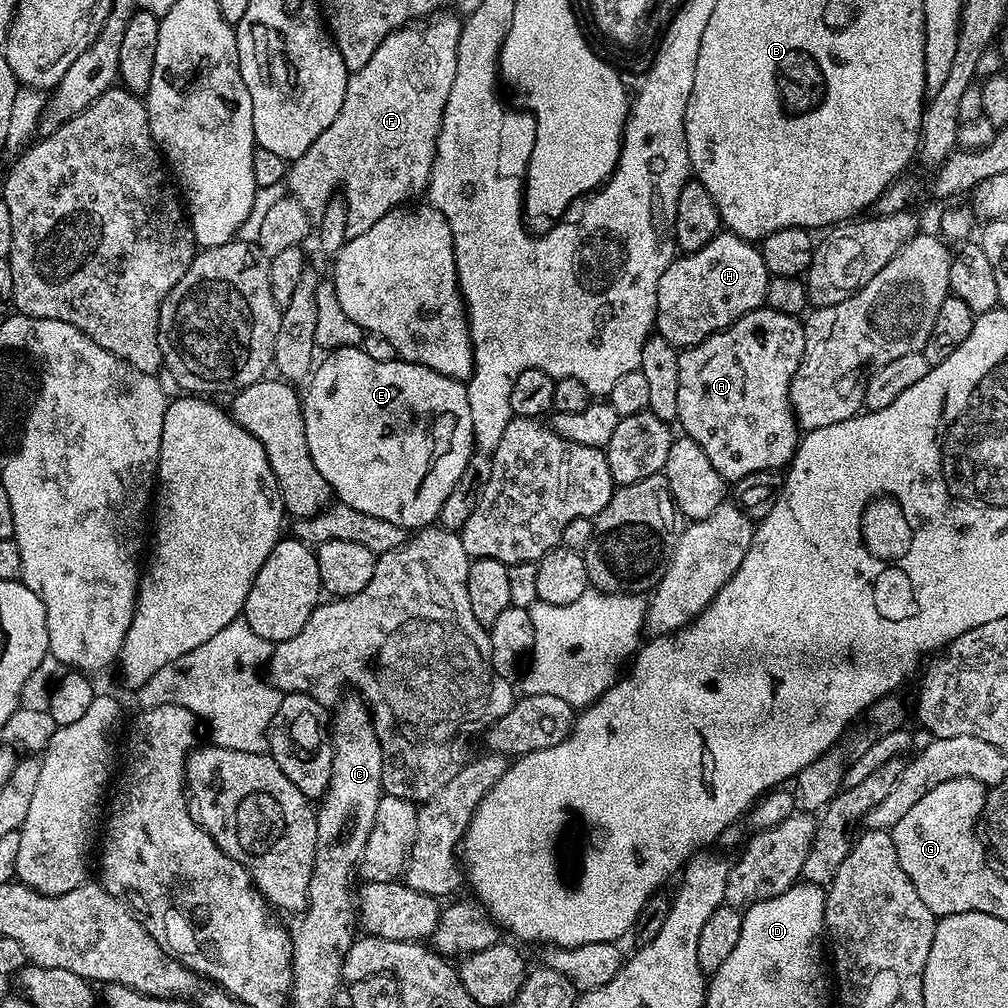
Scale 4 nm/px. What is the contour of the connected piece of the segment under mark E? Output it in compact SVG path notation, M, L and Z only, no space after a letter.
M360 346L338 348L329 351L325 356L328 357L324 361L321 359L315 365L306 384L308 393L305 391L302 396L306 446L310 446L310 458L314 466L318 466L318 474L326 478L326 482L331 486L335 499L339 503L350 506L354 510L362 510L362 514L374 514L374 518L386 518L386 522L394 522L394 526L402 526L409 530L419 530L435 525L440 518L442 502L446 502L450 490L454 490L454 482L462 478L462 470L466 470L466 462L470 462L474 451L467 383L438 374L421 364L411 364L408 360L397 358L390 362L374 362L374 358L370 358L370 354L366 354Z

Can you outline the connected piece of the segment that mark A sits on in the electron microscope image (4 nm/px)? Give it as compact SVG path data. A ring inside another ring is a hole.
M767 306L756 308L729 328L715 332L701 344L685 348L678 362L678 414L683 435L689 436L702 450L718 474L726 482L746 478L746 474L775 472L787 469L796 447L800 445L801 429L792 413L790 382L804 357L804 326L797 317L782 314Z

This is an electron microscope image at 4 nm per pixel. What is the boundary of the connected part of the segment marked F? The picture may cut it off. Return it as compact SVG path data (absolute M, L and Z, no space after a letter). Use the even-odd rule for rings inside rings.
M433 15L423 22L409 22L404 27L394 30L385 38L378 46L378 50L374 50L374 55L371 56L370 62L366 62L366 66L362 66L362 70L349 75L348 85L346 86L346 98L342 98L342 110L338 110L338 118L334 118L334 122L330 122L330 126L326 126L326 130L322 130L322 134L318 134L318 138L314 138L314 146L310 146L310 150L306 151L304 155L300 155L298 159L289 165L289 173L286 177L287 191L300 201L302 208L306 210L308 216L313 220L318 220L325 213L325 208L334 194L332 190L338 187L339 184L344 188L348 187L348 196L346 195L348 206L346 232L348 238L364 234L367 230L370 230L371 226L374 226L375 222L384 217L387 212L407 205L410 201L413 201L410 199L418 195L421 197L427 191L428 179L432 173L432 163L436 157L436 135L440 133L440 123L444 117L446 102L450 98L450 86L454 86L454 70L458 66L458 38L460 37L462 27L462 20L459 15L444 15ZM308 162L320 162L337 175L334 174L330 178L323 176L320 172L300 172L300 167Z

